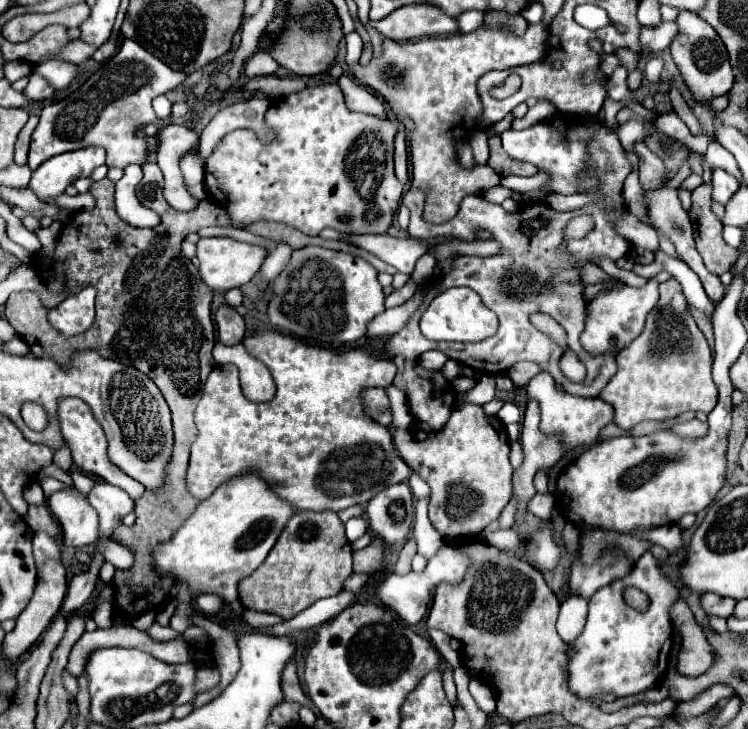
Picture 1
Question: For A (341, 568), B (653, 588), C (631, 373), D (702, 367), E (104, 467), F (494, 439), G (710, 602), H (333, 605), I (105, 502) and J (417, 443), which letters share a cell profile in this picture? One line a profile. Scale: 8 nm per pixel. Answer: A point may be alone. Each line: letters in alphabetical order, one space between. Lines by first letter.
A
B
C D
E
F J
G
H
I

